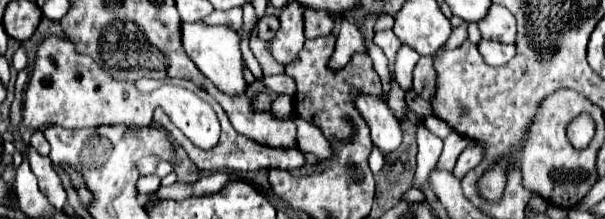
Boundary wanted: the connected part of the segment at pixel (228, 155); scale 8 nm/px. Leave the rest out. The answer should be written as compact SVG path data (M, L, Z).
M199 91L199 95L211 103L211 107L213 107L213 111L217 111L217 117L219 117L219 123L221 123L221 139L209 151L201 151L199 147L193 147L193 143L189 143L189 139L185 139L185 135L181 135L181 131L171 123L171 119L161 109L155 109L155 117L153 117L153 121L157 125L165 127L171 133L171 137L187 151L187 155L191 157L191 161L199 169L207 169L207 171L223 171L223 169L231 169L231 171L257 171L257 169L271 169L271 167L275 167L275 169L287 169L287 171L291 171L291 169L301 169L305 165L305 155L299 149L279 149L279 153L269 153L269 147L259 145L253 139L245 139L243 135L239 135L233 129L233 125L229 123L225 111L221 109L221 105L215 99L207 97L207 93L203 93L203 91Z

